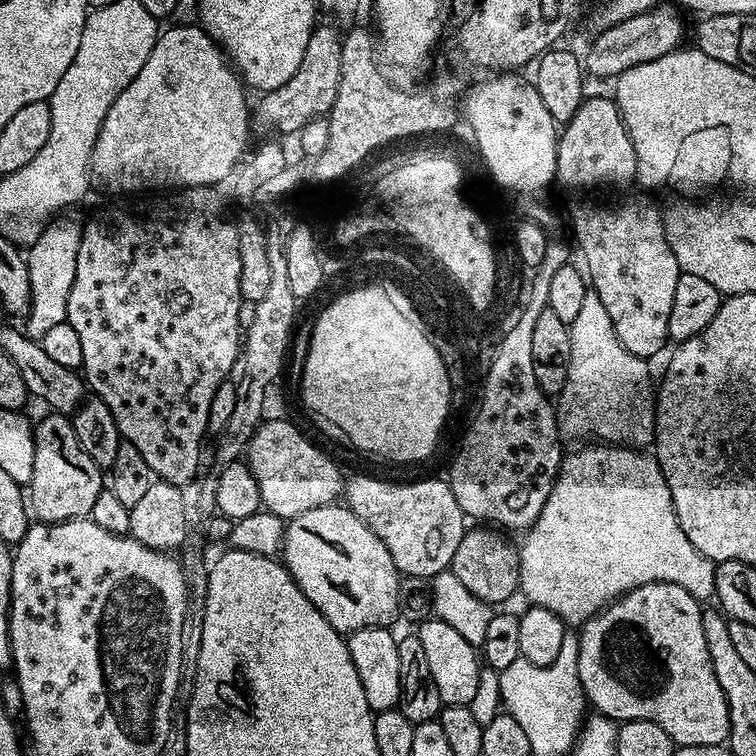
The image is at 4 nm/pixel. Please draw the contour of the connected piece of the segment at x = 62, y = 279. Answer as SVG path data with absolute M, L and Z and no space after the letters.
M68 214L56 217L27 251L32 304L27 310L22 331L32 340L40 341L53 326L63 324L68 319L70 286L74 286L74 274L78 270L78 248L84 233L83 225L82 220L70 218Z

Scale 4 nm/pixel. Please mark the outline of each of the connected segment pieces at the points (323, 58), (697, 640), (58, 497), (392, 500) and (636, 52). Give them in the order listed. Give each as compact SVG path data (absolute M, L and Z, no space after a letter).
M317 23L312 30L312 37L306 46L306 54L302 54L302 66L294 70L294 78L274 90L263 93L260 101L255 101L250 120L264 134L280 134L276 132L293 132L299 134L312 119L327 117L334 106L334 98L338 98L338 82L342 74L342 39L341 33L331 23Z
M666 582L643 584L612 601L579 625L578 678L589 705L601 716L617 722L645 720L654 722L670 734L677 746L720 746L728 739L726 694L714 678L706 634L702 634L702 604L682 586Z
M44 414L35 425L34 474L30 485L30 512L41 524L59 520L83 520L91 517L94 502L105 487L102 469L82 448L71 419L64 414Z
M356 476L345 483L342 496L349 510L358 514L358 518L362 518L362 522L366 522L366 526L370 526L370 530L374 530L382 542L386 542L390 558L394 558L394 566L403 575L433 578L439 572L449 571L454 550L466 529L466 517L458 506L458 498L454 498L454 490L447 479L395 484L392 480L379 480L376 476Z
M657 3L656 7L648 12L638 14L618 26L599 33L595 37L597 40L588 48L588 57L586 55L583 57L583 67L591 75L593 72L596 76L615 78L621 72L630 70L642 62L654 62L654 58L662 58L677 51L685 43L684 20L680 17L683 16L681 9L671 3L668 4Z

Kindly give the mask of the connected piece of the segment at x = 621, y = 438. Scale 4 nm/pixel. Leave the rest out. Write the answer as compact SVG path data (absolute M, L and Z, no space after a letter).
M591 290L586 294L581 310L574 318L574 322L568 325L570 330L570 374L566 378L566 386L558 394L558 407L556 411L556 422L561 437L569 436L572 440L584 440L587 436L596 436L597 441L613 446L627 446L637 450L644 450L655 441L656 438L656 402L654 399L654 376L648 373L649 361L643 356L635 356L630 354L630 350L626 350L626 346L622 346L622 342L618 342L618 334L614 330L614 322L610 322L610 314L606 310L606 306L602 306L602 298L598 298L598 294Z

